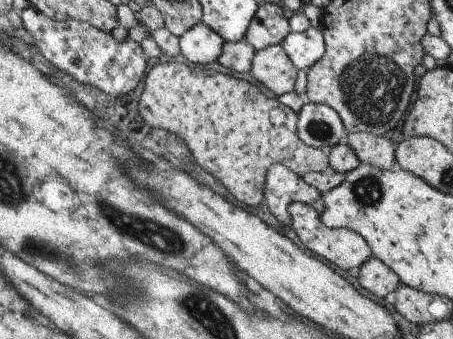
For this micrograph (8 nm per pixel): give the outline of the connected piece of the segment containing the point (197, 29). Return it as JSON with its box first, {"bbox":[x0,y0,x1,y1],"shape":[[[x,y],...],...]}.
{"bbox":[179,23,225,65],"shape":[[[196,23],[179,37],[181,54],[190,62],[209,65],[222,54],[225,40],[204,23]]]}

